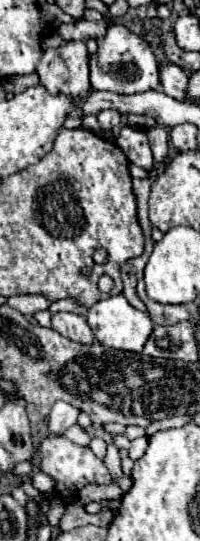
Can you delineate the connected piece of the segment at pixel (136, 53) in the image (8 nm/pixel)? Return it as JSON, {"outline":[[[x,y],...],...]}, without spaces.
{"outline":[[[112,22],[104,34],[98,38],[98,50],[90,56],[90,84],[94,90],[108,90],[116,94],[138,94],[158,88],[158,62],[146,40],[130,32],[124,24]]]}

